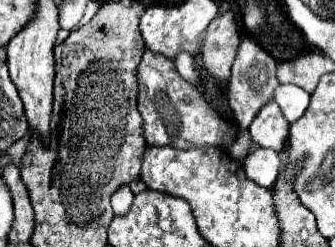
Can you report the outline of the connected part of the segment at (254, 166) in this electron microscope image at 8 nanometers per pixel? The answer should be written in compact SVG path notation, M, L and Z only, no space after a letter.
M258 149L244 159L246 177L266 189L272 189L278 177L278 167L280 167L280 157L276 151L270 149Z

